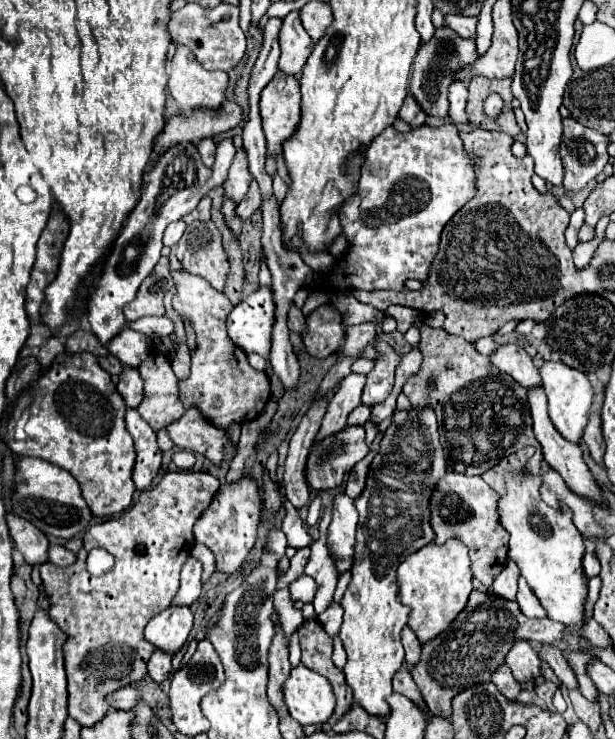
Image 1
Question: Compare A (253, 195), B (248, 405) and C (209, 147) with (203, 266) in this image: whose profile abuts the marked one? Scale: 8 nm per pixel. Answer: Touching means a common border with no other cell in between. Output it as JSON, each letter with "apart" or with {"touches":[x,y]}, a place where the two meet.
{"A":"apart","B":{"touches":[205,280]},"C":"apart"}

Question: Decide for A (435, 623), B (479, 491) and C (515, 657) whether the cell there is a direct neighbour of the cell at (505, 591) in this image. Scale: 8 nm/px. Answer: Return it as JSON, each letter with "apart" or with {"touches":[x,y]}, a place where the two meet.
{"A":"apart","B":{"touches":[498,574]},"C":"apart"}

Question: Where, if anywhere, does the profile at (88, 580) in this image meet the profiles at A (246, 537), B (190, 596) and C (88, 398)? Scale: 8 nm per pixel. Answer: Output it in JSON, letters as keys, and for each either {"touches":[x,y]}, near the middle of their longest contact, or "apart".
{"A":{"touches":[202,513]},"B":{"touches":[179,579]},"C":{"touches":[119,513]}}

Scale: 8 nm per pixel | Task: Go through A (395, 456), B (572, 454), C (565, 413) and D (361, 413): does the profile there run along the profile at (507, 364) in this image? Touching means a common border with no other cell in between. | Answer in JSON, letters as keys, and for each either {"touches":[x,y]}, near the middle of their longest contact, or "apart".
{"A":"apart","B":{"touches":[534,386]},"C":{"touches":[539,375]},"D":"apart"}

